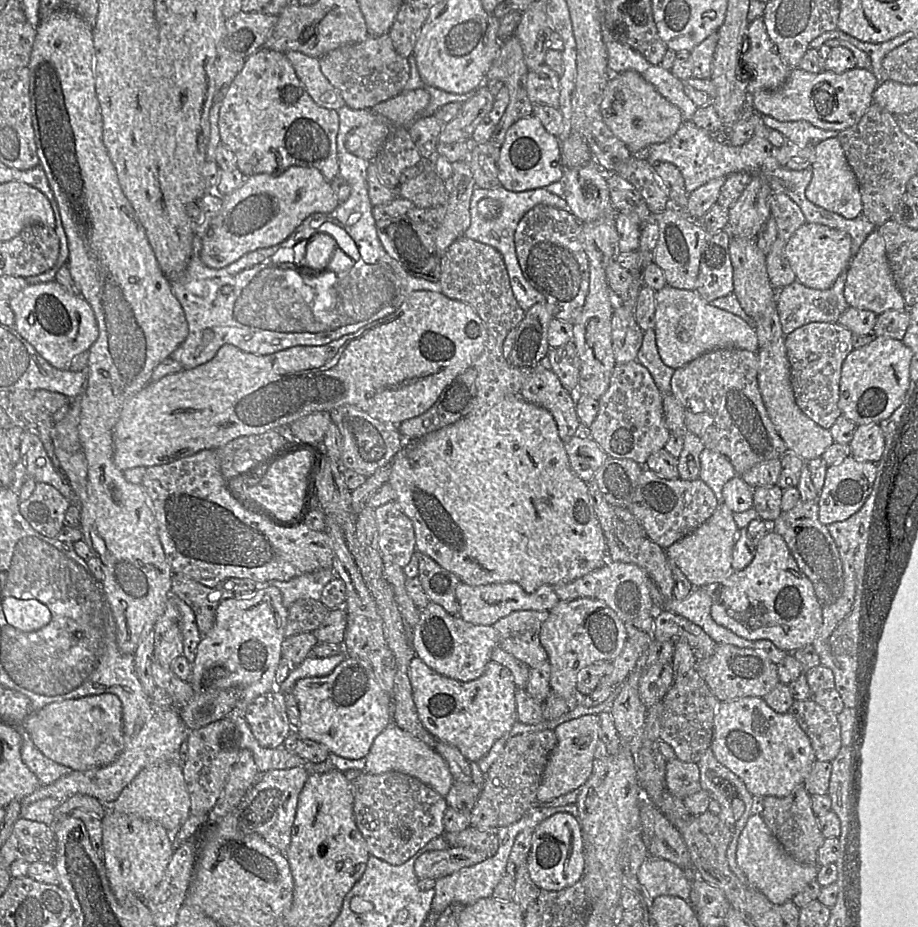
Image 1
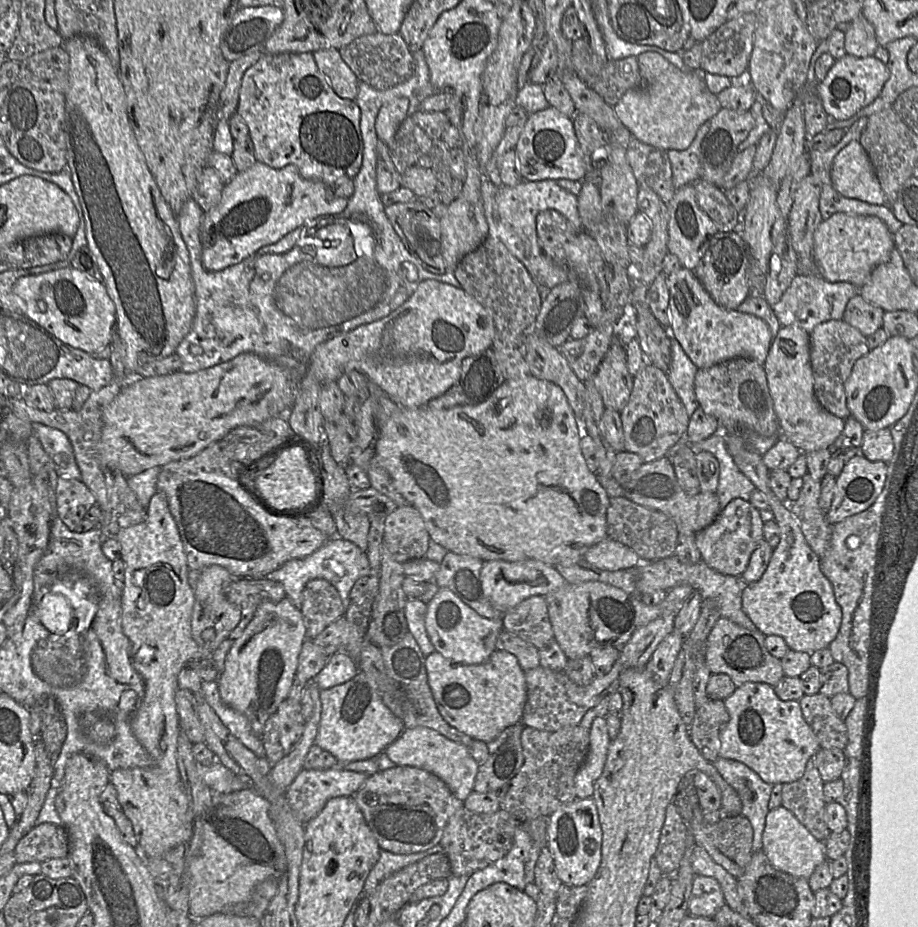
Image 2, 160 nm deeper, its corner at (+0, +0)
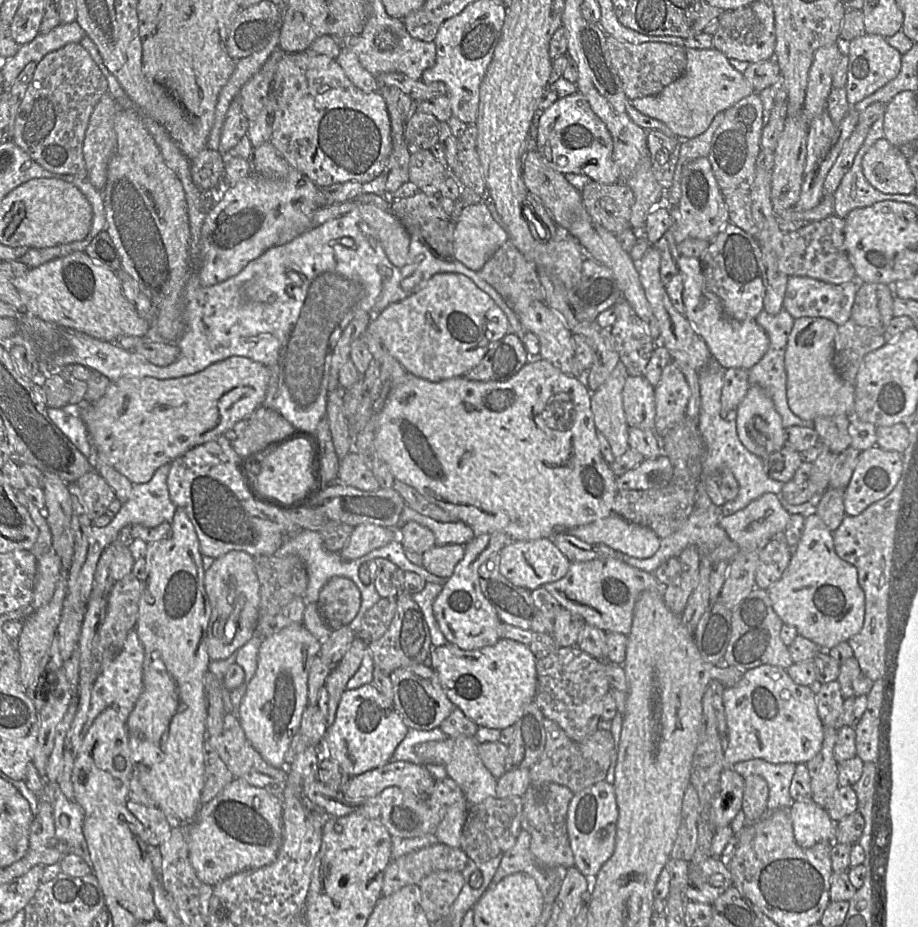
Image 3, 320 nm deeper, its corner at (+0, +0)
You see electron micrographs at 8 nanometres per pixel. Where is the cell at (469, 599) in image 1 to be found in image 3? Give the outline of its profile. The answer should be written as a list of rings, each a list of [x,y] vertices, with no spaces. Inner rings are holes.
[[[540,538],[530,541],[514,541],[500,552],[501,574],[516,586],[530,591],[555,582],[568,572],[571,565],[568,558],[557,548],[553,539]]]

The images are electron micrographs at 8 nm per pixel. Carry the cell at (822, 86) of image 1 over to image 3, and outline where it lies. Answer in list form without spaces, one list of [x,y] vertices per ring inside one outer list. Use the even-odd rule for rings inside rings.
[[[865,34],[853,39],[847,47],[847,83],[848,103],[853,106],[886,85],[899,73],[902,54],[887,43],[885,37]]]

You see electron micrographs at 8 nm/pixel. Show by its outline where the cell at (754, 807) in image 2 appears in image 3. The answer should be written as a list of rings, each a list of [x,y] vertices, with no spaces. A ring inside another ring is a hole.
[[[763,759],[739,762],[730,769],[743,777],[751,775],[763,778],[768,786],[767,813],[790,808],[795,802],[789,792],[797,764],[772,764]]]

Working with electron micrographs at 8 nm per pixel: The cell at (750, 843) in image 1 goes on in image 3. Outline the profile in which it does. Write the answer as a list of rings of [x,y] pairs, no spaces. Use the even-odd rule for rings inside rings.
[[[811,798],[798,799],[789,808],[796,843],[802,848],[810,848],[822,841],[833,841],[836,823],[825,808],[815,804]]]

